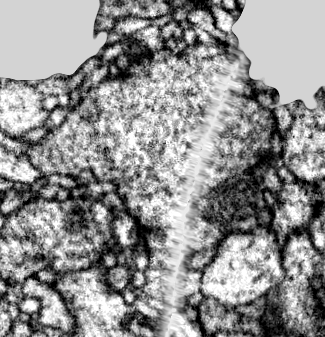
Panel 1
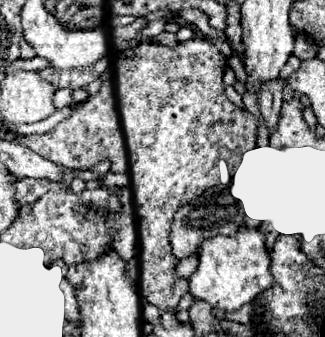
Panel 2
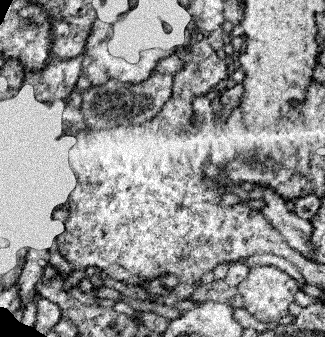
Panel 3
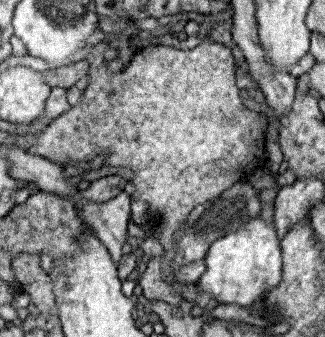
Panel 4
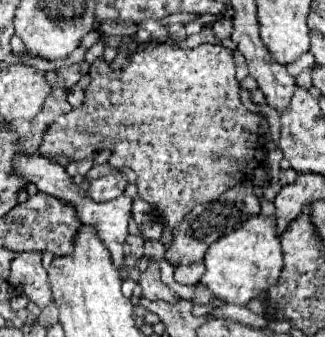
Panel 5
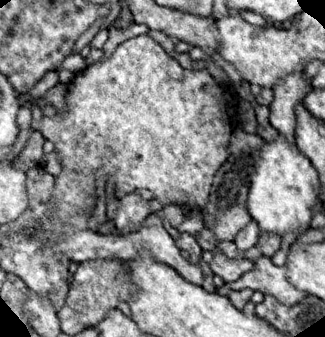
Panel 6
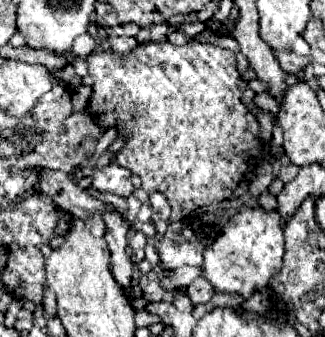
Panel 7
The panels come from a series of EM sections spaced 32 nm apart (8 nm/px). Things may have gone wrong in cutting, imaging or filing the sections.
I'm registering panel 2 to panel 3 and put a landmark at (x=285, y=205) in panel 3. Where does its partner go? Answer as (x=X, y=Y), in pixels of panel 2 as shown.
(x=50, y=183)

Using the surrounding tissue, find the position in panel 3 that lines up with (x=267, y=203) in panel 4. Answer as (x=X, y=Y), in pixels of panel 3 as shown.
(x=76, y=95)

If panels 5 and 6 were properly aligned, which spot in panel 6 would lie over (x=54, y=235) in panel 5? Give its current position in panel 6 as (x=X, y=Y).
(x=118, y=288)

